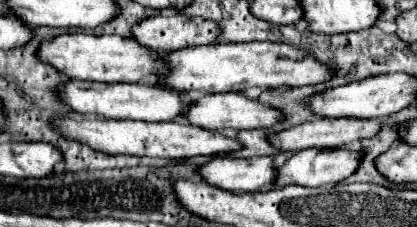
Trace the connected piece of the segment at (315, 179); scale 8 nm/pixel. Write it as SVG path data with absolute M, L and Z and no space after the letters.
M329 149L329 151L299 151L291 155L283 165L277 165L275 187L285 185L303 185L303 187L321 187L335 185L341 179L355 173L361 151L351 149Z

